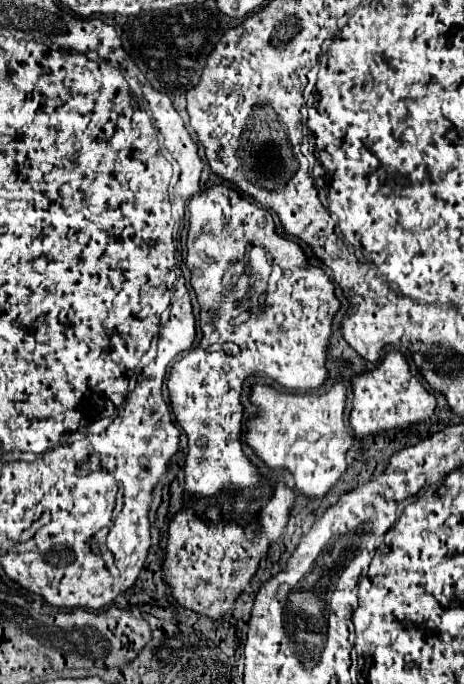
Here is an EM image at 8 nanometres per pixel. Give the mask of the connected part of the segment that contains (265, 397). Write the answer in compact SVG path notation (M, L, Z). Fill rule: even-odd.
M259 379L253 387L251 401L259 407L259 413L249 421L247 445L251 445L269 467L285 467L291 471L297 491L321 499L347 469L345 453L353 445L353 435L343 419L345 385L341 379L325 395L279 393Z

